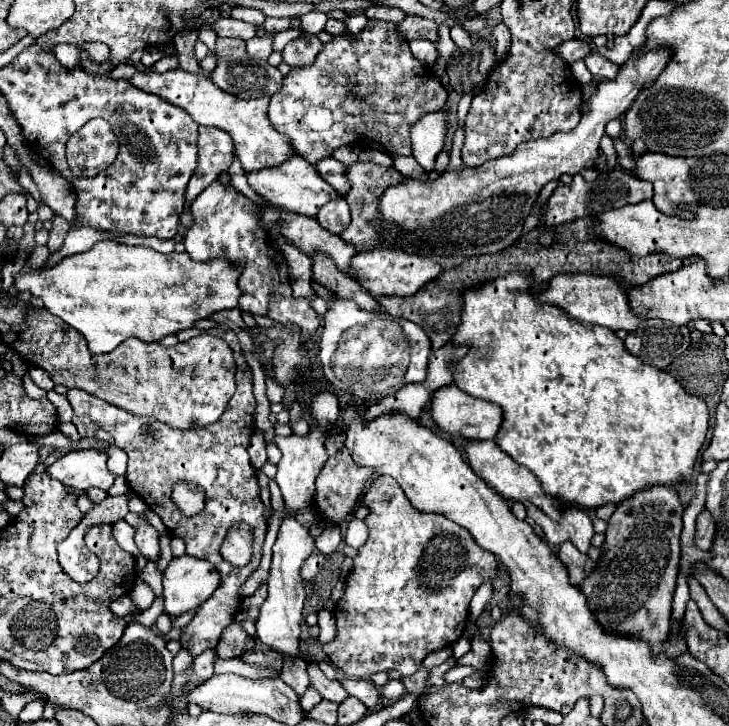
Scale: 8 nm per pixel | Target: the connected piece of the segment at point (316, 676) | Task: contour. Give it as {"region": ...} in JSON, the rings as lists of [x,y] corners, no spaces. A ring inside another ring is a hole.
{"region":[[[315,664],[309,666],[309,678],[311,678],[311,686],[315,686],[325,700],[331,700],[331,702],[341,704],[347,698],[347,692],[343,690],[343,686],[337,680],[329,680],[319,670],[319,666],[315,666]]]}

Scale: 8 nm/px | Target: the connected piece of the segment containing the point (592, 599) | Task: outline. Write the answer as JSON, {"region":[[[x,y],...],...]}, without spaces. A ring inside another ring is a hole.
{"region":[[[649,486],[637,494],[633,494],[631,498],[623,500],[617,504],[617,510],[613,512],[609,524],[607,524],[607,532],[605,532],[605,544],[603,544],[603,554],[601,554],[601,560],[599,564],[595,564],[595,570],[593,574],[589,576],[589,582],[585,582],[585,586],[581,586],[579,590],[589,598],[589,606],[593,610],[593,614],[597,616],[597,620],[607,628],[607,630],[613,630],[613,632],[619,632],[619,634],[637,634],[641,636],[643,640],[649,640],[651,646],[659,646],[659,650],[653,650],[653,652],[661,652],[661,644],[667,640],[667,634],[669,634],[669,616],[671,616],[671,600],[673,600],[673,594],[675,594],[675,586],[677,586],[677,572],[679,572],[679,560],[681,560],[681,530],[683,530],[683,522],[681,522],[681,516],[683,516],[683,504],[675,492],[675,488],[671,486]]]}

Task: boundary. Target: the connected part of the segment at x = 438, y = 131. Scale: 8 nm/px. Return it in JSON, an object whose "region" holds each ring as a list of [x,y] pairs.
{"region":[[[443,110],[425,114],[413,124],[411,130],[411,148],[413,148],[413,158],[427,170],[433,170],[435,156],[441,152],[445,146],[445,132],[447,132],[447,116]]]}

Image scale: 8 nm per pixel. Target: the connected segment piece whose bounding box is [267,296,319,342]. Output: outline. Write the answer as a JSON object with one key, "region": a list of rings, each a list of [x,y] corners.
{"region":[[[281,298],[277,300],[277,304],[269,304],[269,318],[273,318],[275,322],[281,324],[295,324],[303,330],[301,340],[307,342],[309,336],[317,330],[319,322],[317,322],[317,314],[311,308],[311,302],[307,298]]]}

